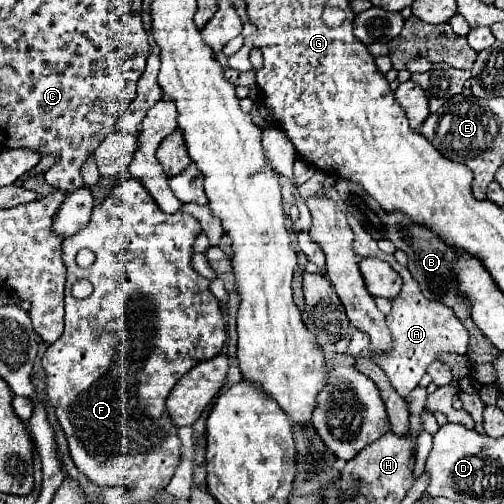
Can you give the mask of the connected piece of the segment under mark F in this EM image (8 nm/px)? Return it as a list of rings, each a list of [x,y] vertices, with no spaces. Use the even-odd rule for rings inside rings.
[[[129,178],[125,182],[121,182],[107,198],[103,204],[95,206],[91,212],[91,220],[85,228],[81,228],[77,234],[73,234],[71,238],[67,238],[63,242],[63,260],[67,264],[67,284],[65,284],[65,332],[63,336],[53,342],[45,356],[43,356],[43,368],[47,374],[47,396],[49,396],[49,404],[55,408],[55,414],[65,430],[67,442],[69,442],[69,452],[71,458],[75,462],[75,466],[79,468],[81,474],[85,474],[93,484],[97,486],[123,486],[125,490],[129,490],[131,498],[135,502],[147,502],[151,500],[157,492],[165,490],[169,480],[173,478],[179,462],[181,462],[181,440],[177,436],[177,426],[171,422],[171,416],[167,412],[167,396],[171,392],[171,388],[179,382],[179,378],[183,374],[187,374],[195,364],[217,356],[227,340],[227,324],[221,312],[221,304],[219,300],[211,294],[209,290],[209,280],[203,278],[201,274],[197,274],[191,266],[191,256],[193,256],[193,244],[195,238],[201,234],[201,224],[199,220],[195,220],[193,216],[185,214],[185,212],[175,212],[175,214],[165,214],[159,210],[159,206],[155,204],[155,200],[151,198],[151,194],[147,192],[147,188],[135,180]],[[79,250],[91,250],[95,254],[95,262],[89,268],[81,268],[75,262],[75,256]],[[81,278],[89,278],[93,282],[93,294],[85,300],[79,300],[71,294],[71,286],[81,280]]]

